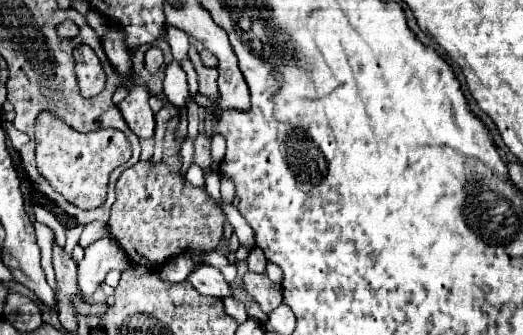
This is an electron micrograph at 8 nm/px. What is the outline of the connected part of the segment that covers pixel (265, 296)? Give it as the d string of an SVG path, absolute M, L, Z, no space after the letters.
M247 272L243 276L243 282L245 282L245 288L247 292L259 302L261 310L263 312L271 312L275 310L281 302L283 302L283 296L281 296L281 286L271 282L265 274L255 274L255 272Z

